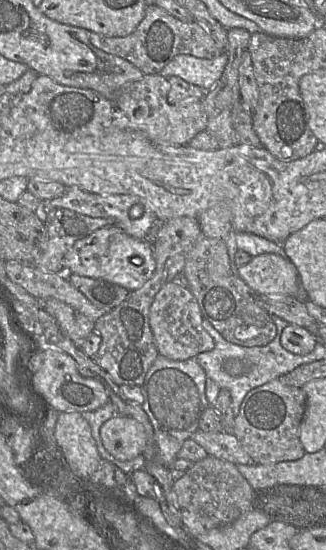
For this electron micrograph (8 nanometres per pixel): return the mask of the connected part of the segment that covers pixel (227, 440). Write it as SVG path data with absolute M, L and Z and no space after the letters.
M199 429L192 435L191 439L202 446L208 455L232 462L236 465L255 464L234 433L225 431L204 432Z

